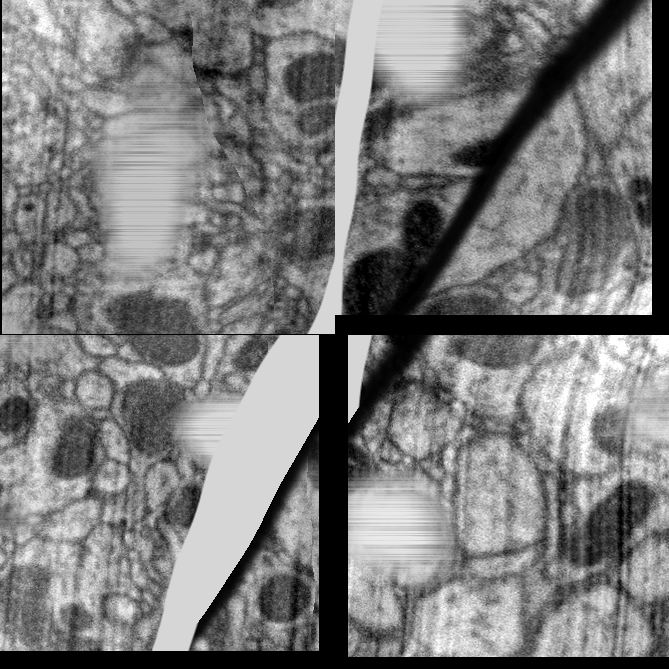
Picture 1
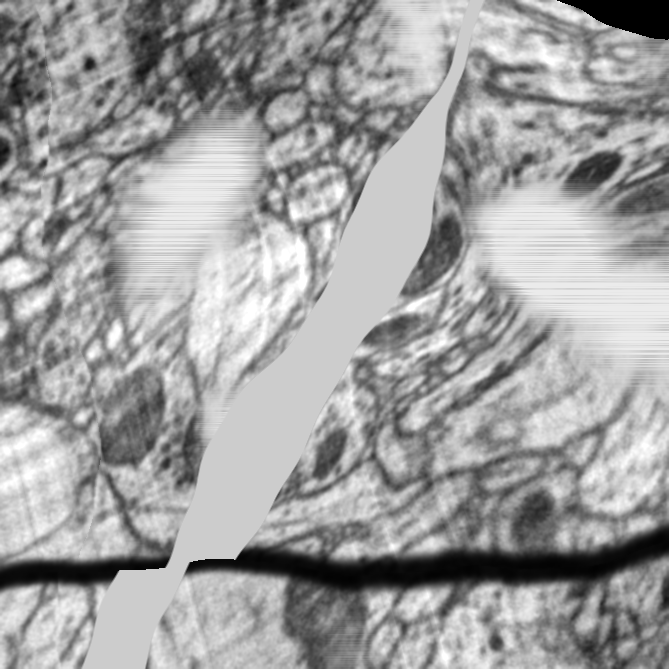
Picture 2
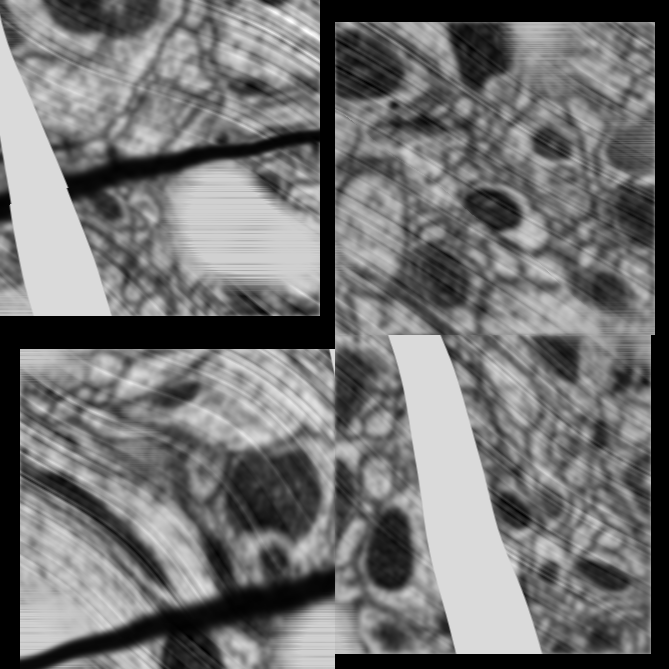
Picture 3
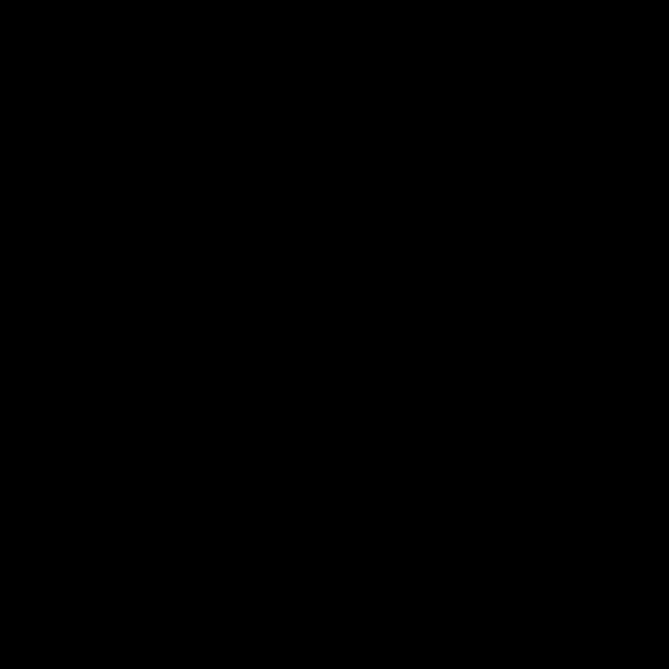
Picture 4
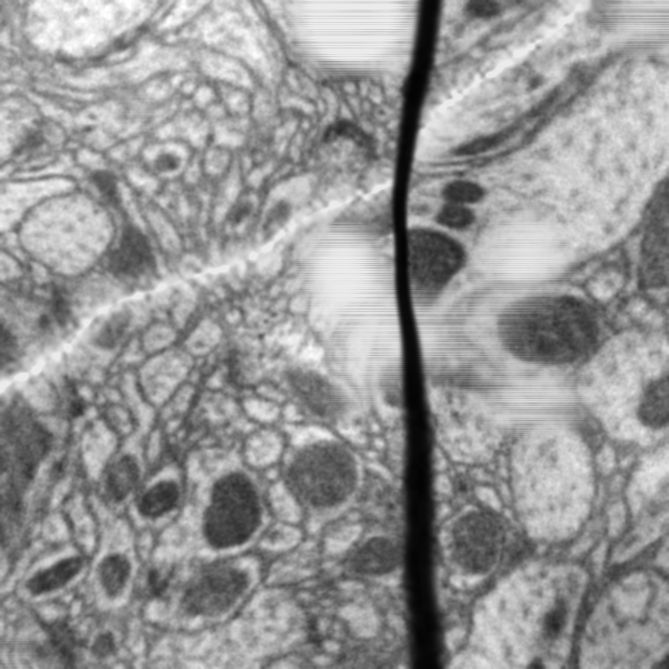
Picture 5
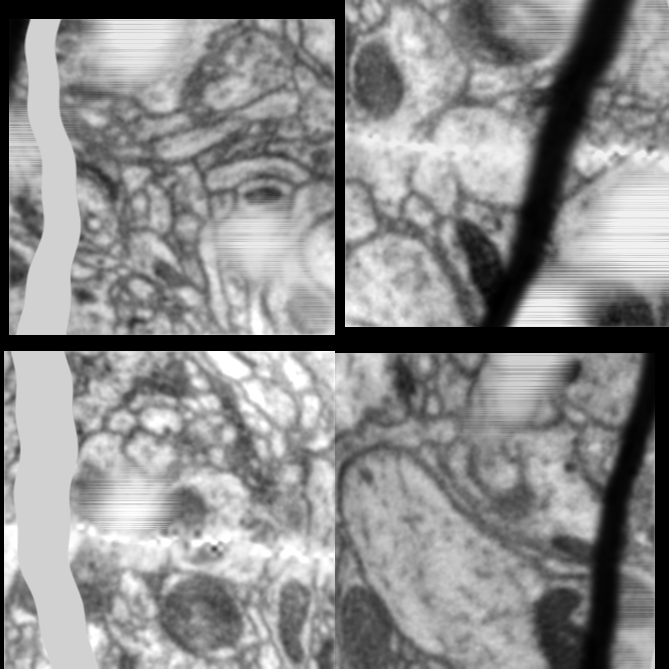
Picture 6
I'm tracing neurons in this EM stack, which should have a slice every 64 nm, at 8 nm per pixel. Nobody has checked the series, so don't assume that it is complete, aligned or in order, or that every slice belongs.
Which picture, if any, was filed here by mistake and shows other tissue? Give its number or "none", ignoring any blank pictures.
2

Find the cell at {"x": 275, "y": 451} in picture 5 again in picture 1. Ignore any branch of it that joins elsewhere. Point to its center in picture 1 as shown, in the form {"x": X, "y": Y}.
{"x": 93, "y": 391}

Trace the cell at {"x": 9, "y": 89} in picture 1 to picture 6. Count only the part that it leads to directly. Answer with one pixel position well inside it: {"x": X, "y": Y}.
{"x": 255, "y": 196}

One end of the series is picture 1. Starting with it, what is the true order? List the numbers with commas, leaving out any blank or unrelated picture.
1, 3, 5, 6

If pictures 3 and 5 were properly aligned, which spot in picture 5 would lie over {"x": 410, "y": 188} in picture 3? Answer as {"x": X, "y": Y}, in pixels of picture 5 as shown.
{"x": 504, "y": 444}

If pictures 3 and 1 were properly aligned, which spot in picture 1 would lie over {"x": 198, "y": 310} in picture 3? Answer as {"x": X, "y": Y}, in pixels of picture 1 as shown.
{"x": 14, "y": 249}

